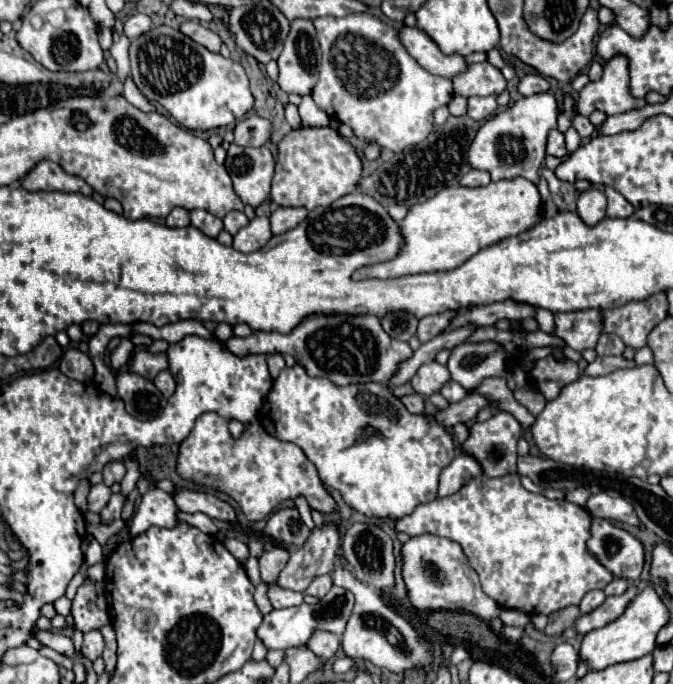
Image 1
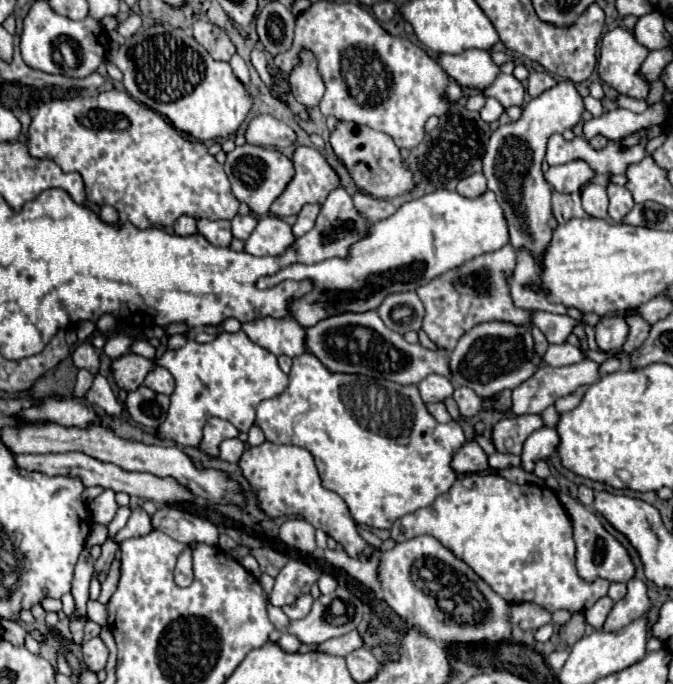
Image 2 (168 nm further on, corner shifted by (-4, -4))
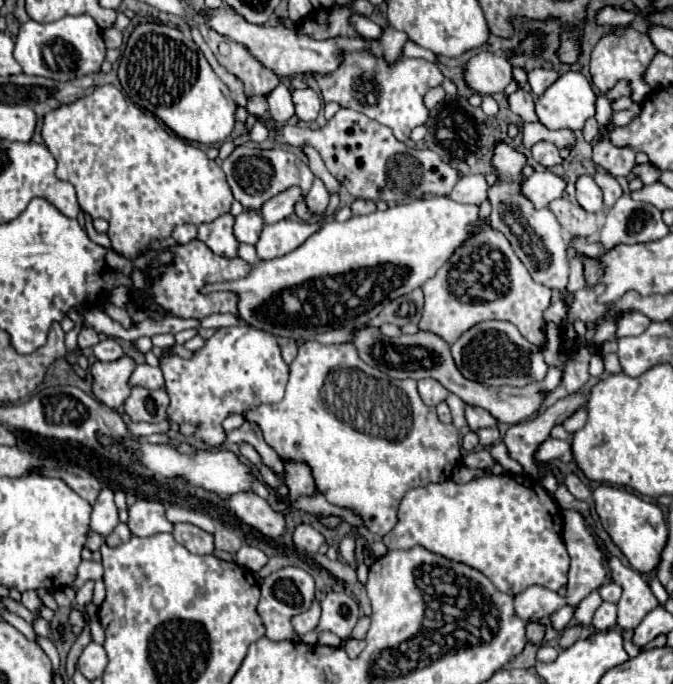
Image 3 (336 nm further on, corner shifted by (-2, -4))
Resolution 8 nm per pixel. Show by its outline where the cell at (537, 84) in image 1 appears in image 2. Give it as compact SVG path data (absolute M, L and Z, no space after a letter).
M530 72L526 90L528 90L528 94L532 98L536 98L536 96L540 96L544 90L548 90L552 86L556 86L556 80L548 72Z

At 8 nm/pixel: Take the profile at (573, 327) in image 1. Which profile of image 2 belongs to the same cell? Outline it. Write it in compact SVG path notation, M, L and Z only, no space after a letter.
M604 316L604 320L600 320L600 324L596 324L594 332L596 332L598 348L612 350L612 348L622 348L628 326L622 316Z

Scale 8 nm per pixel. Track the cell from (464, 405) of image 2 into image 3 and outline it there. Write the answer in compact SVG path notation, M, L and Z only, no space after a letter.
M466 406L466 420L470 430L480 430L480 428L496 428L498 420L494 416L490 416L490 412L486 412L484 408L476 408L476 406Z

